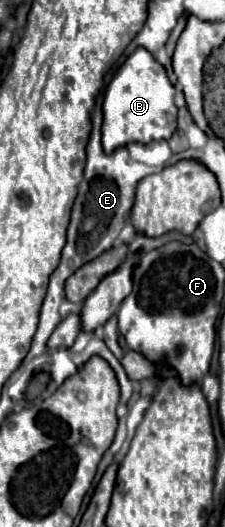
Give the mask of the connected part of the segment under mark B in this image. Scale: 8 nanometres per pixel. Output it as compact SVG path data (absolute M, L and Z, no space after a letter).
M137 48L115 72L105 90L103 100L102 146L106 154L129 142L145 142L171 138L177 128L177 106L173 102L175 88L165 68L145 48Z

